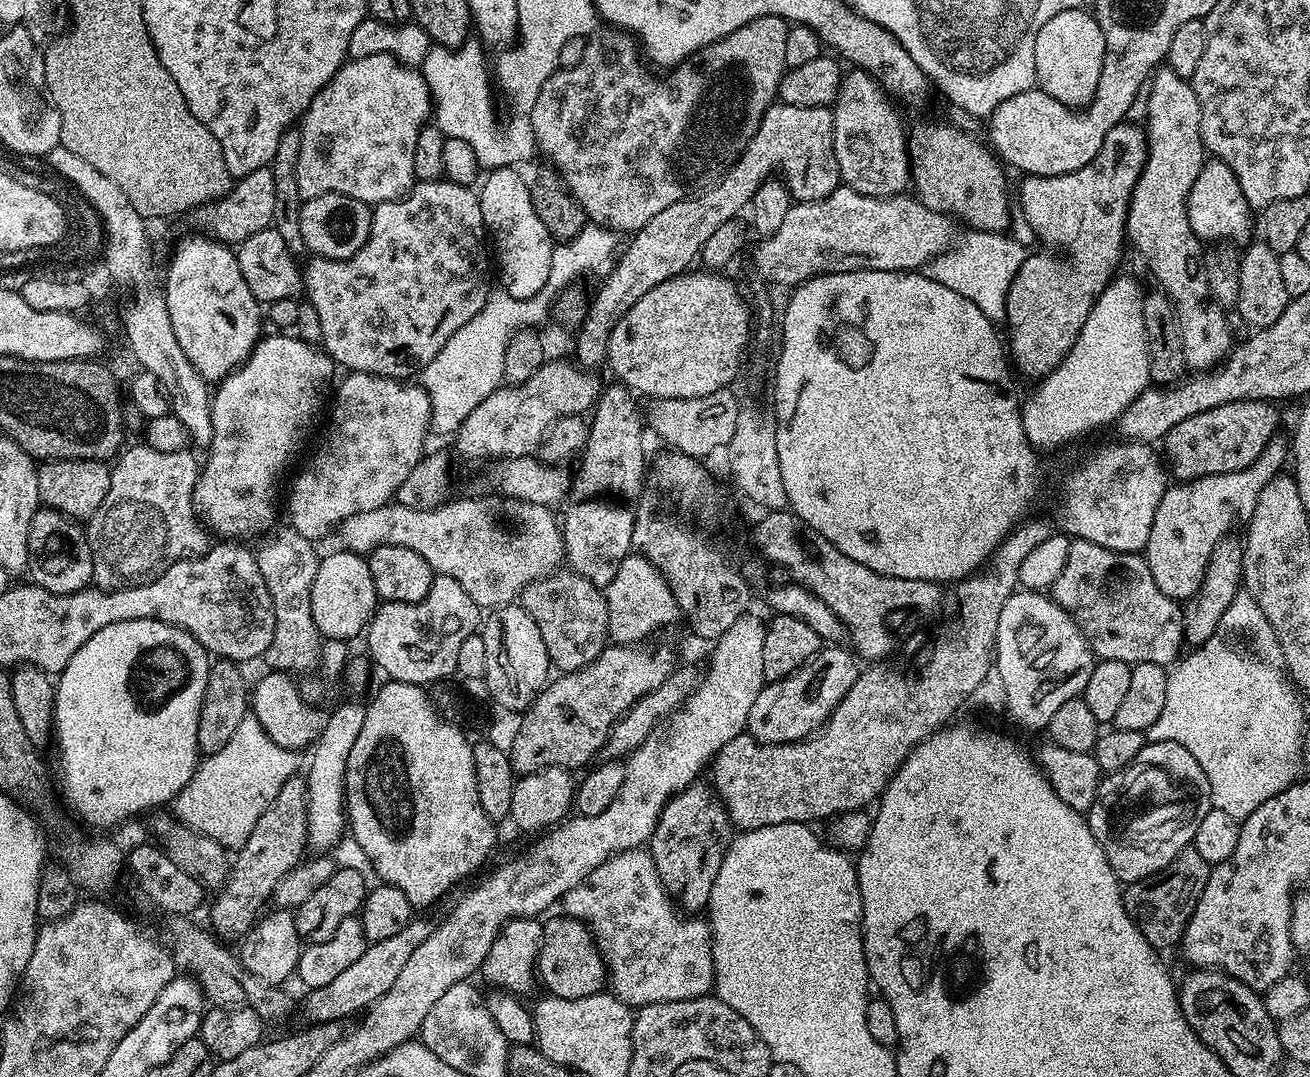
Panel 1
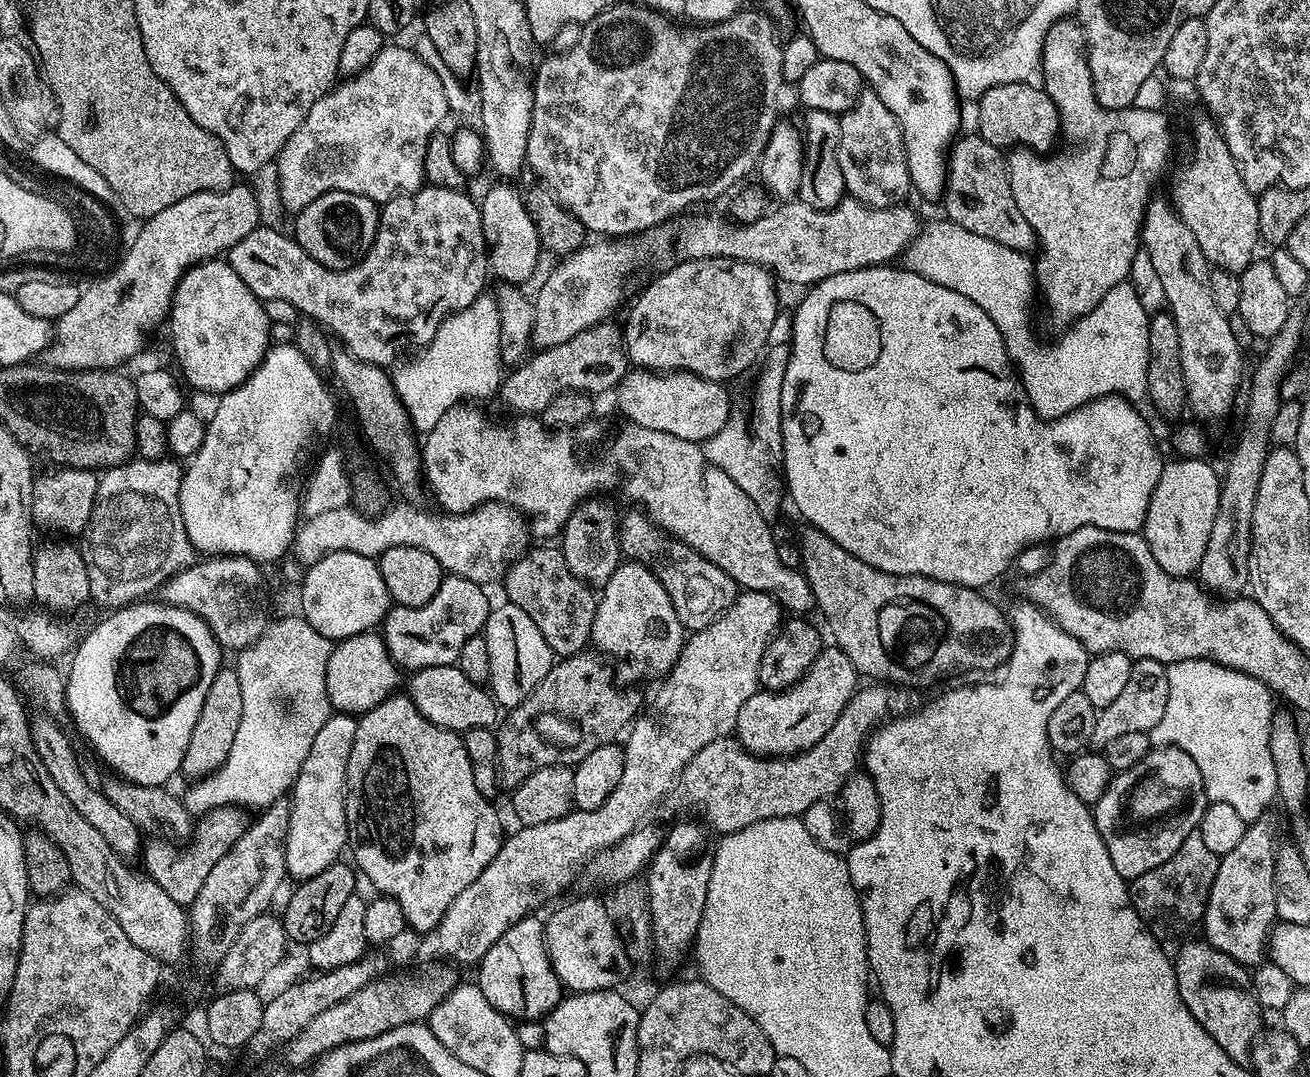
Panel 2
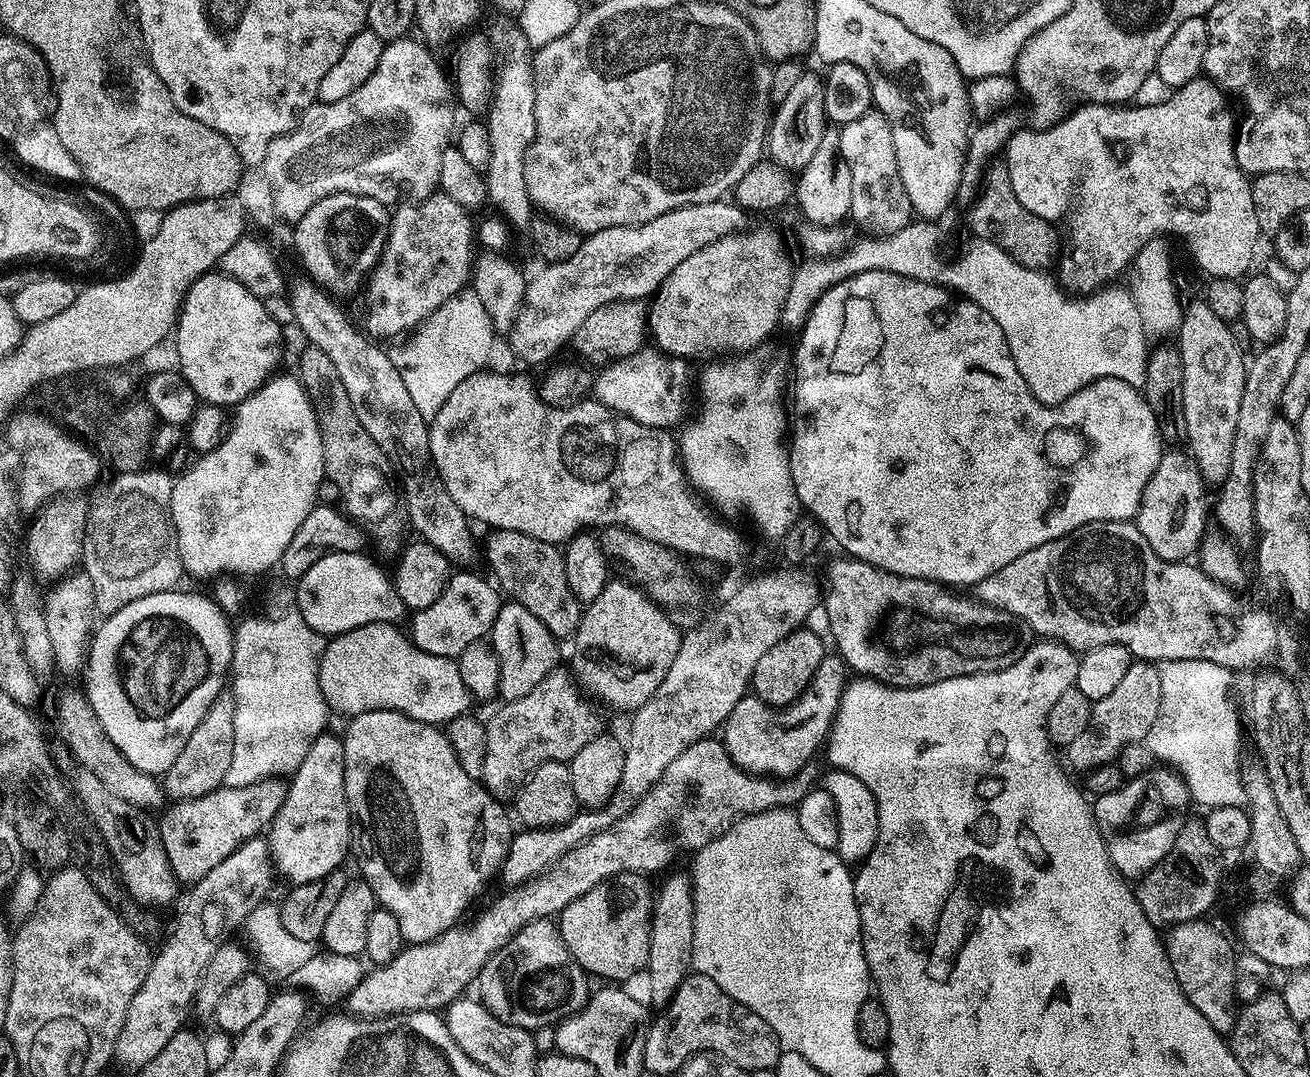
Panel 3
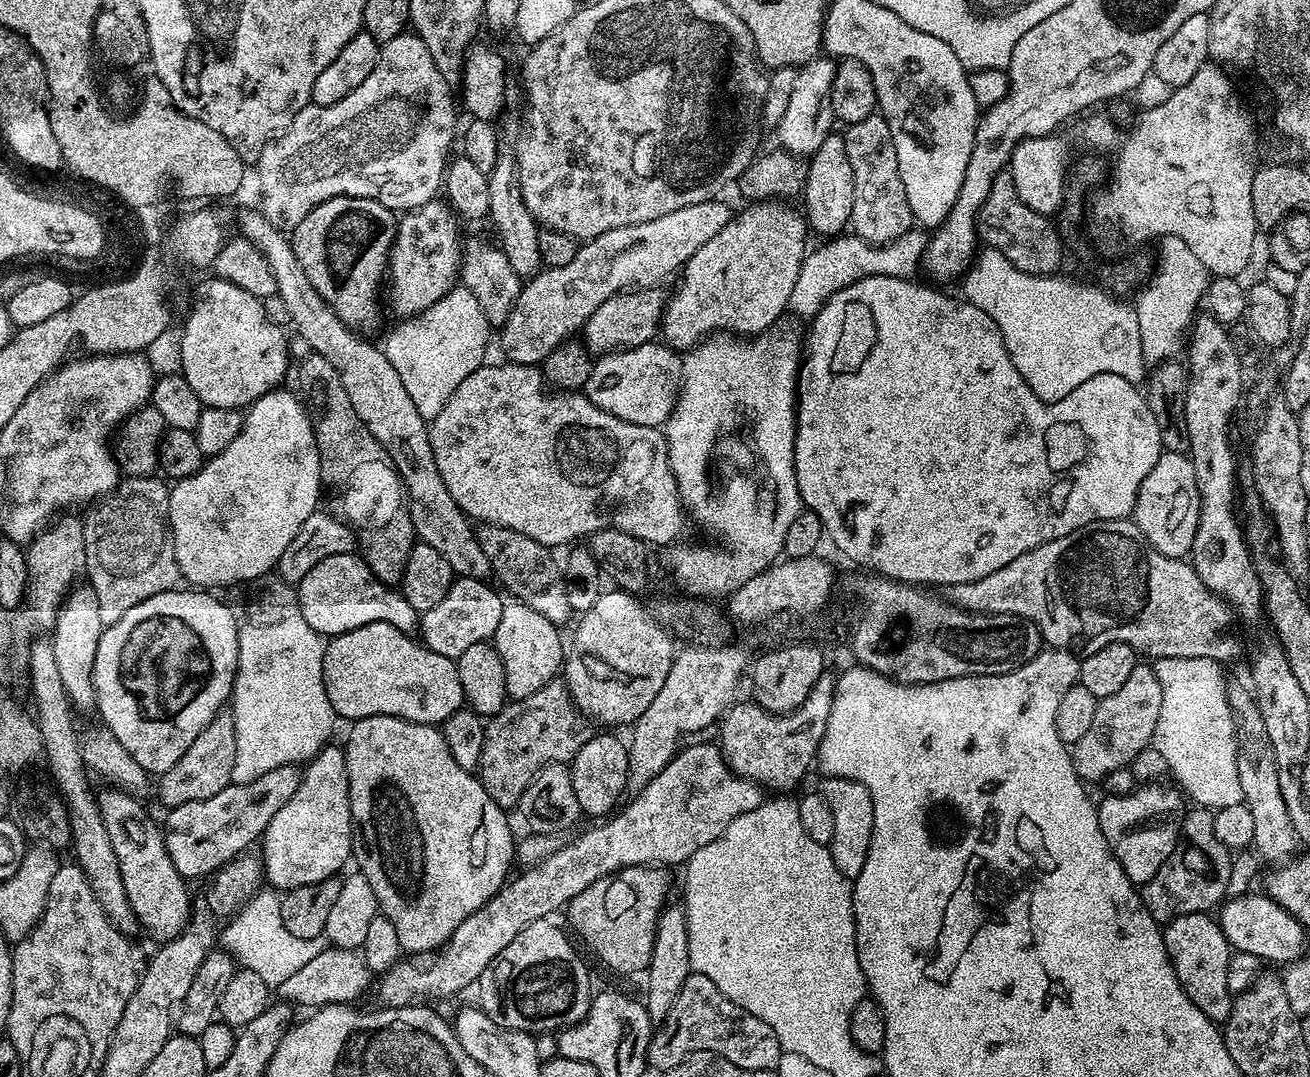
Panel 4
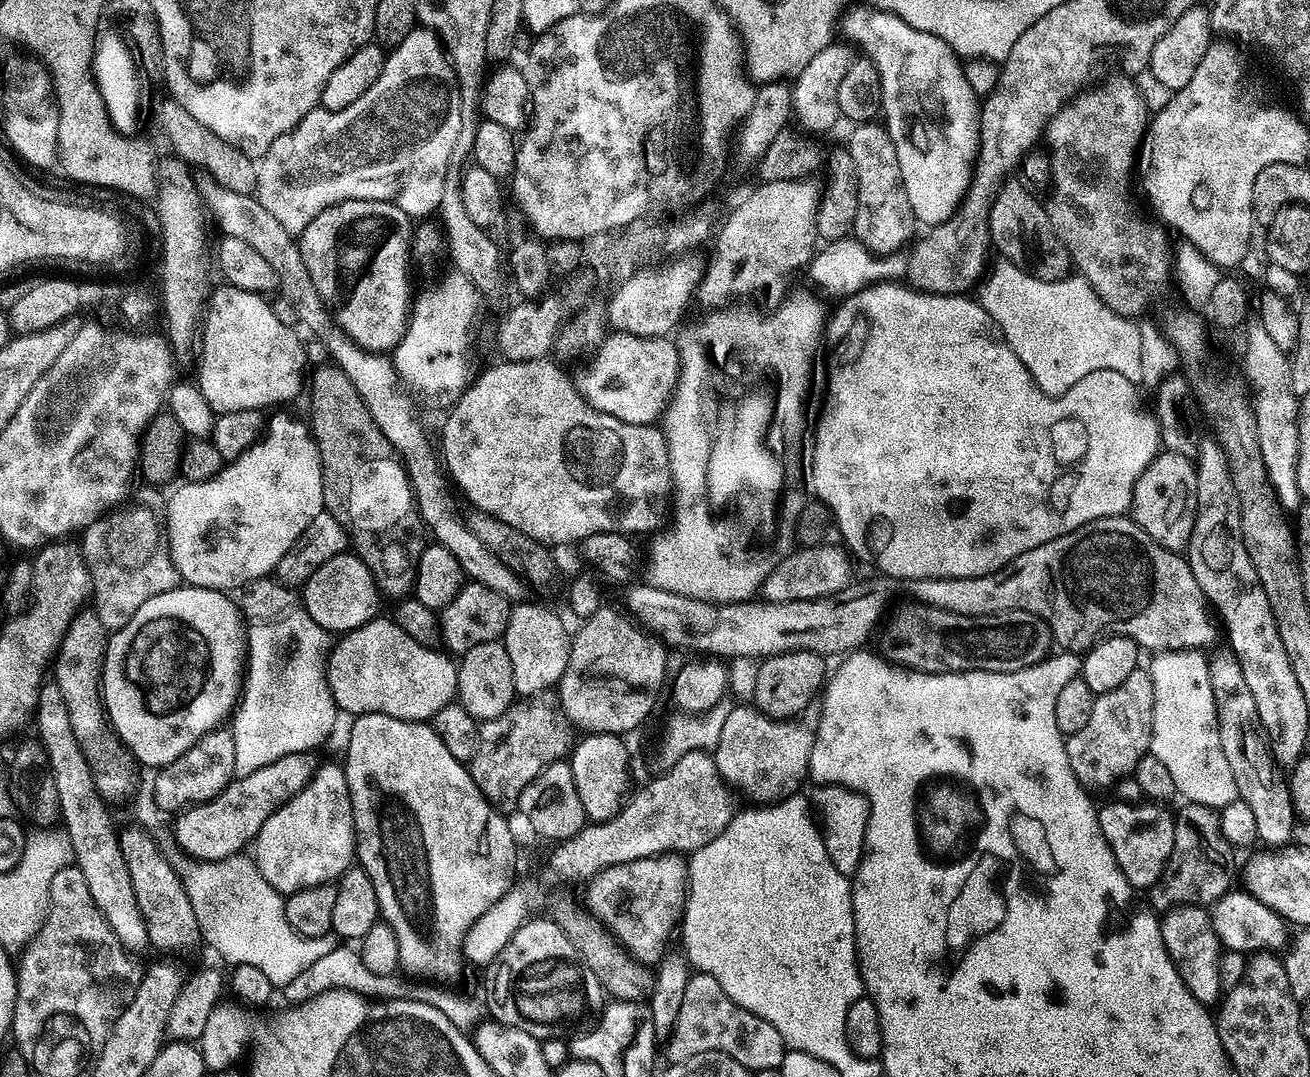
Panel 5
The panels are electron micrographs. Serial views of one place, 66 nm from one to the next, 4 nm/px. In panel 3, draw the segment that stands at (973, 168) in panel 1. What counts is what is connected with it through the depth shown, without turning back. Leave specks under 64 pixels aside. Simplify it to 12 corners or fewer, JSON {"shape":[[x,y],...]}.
{"shape":[[989,163],[968,228],[1022,266],[1048,270],[1061,237]]}

